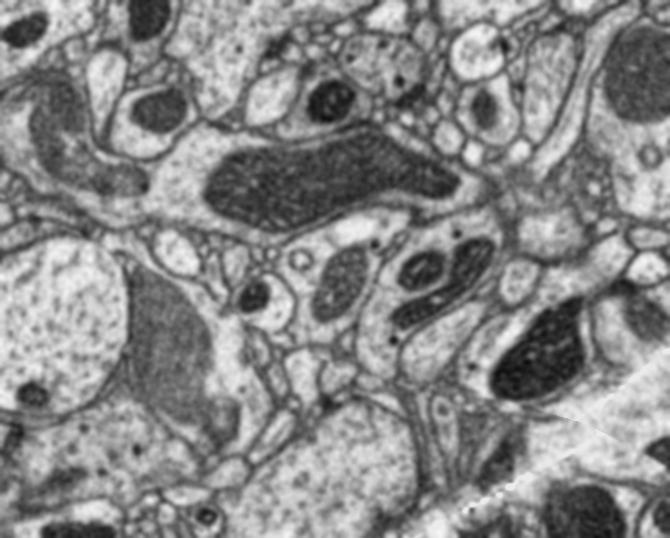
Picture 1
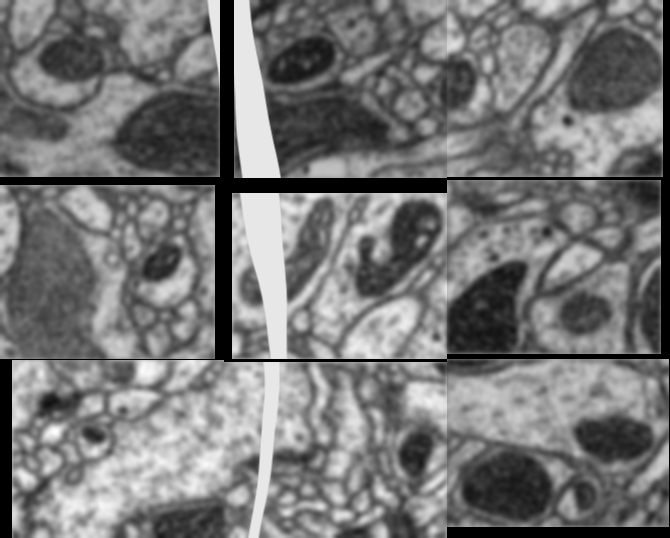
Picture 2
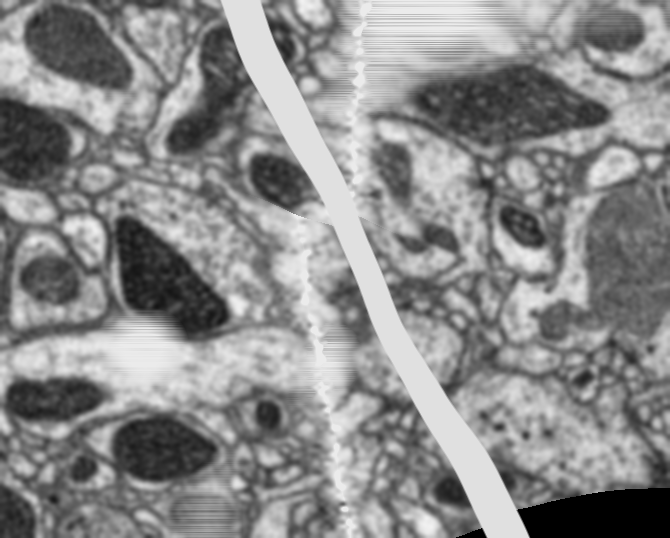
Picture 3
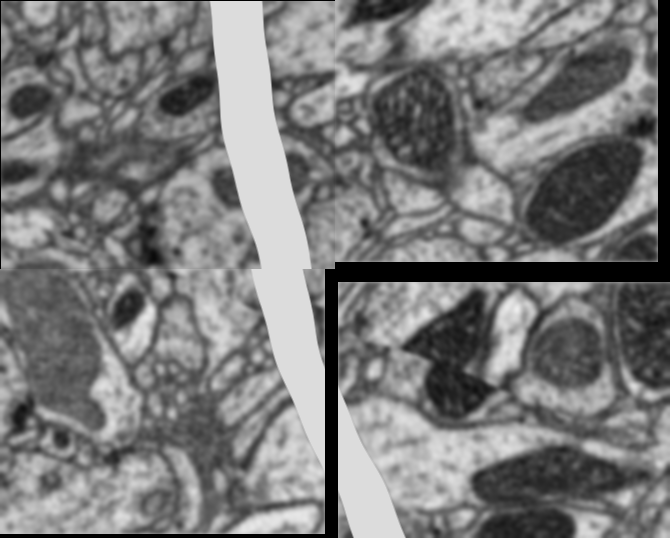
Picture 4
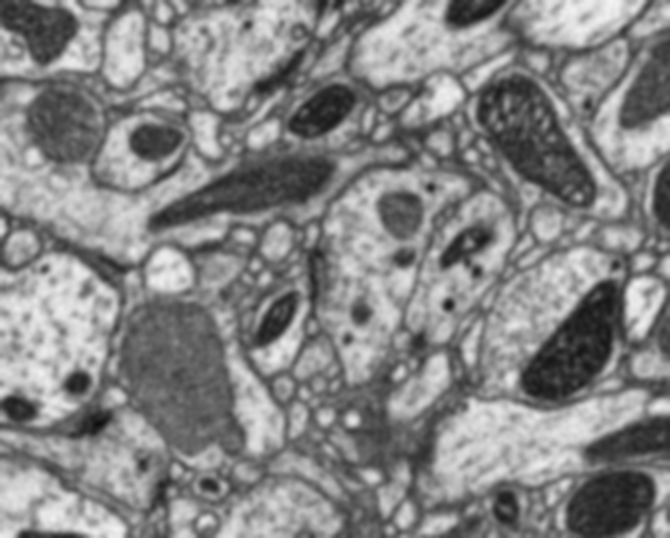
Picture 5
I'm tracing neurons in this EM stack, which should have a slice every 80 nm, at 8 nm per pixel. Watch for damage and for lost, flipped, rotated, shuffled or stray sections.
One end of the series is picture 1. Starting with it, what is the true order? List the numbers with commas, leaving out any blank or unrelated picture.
1, 2, 3, 5, 4

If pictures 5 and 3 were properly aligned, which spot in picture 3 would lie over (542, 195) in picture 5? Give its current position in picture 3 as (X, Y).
(218, 148)

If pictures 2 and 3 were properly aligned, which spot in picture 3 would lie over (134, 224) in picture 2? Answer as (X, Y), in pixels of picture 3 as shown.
(547, 185)

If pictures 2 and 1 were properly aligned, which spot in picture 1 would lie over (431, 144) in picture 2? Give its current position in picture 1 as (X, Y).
(474, 185)

